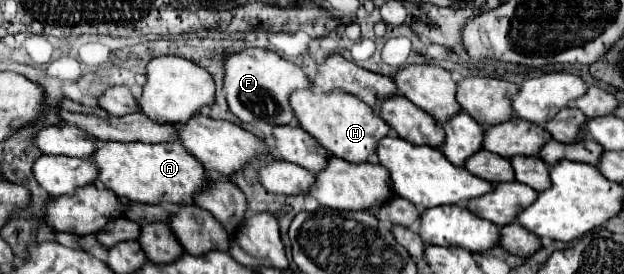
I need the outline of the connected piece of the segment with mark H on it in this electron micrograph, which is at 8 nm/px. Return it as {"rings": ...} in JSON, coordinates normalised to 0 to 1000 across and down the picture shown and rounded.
{"rings":[[[473,325],[463,347],[463,383],[479,442],[479,464],[486,464],[530,566],[553,588],[588,588],[601,558],[607,507],[627,478],[627,464],[607,434],[591,383],[582,383],[579,361],[546,325],[518,347],[508,347],[498,325]]]}

